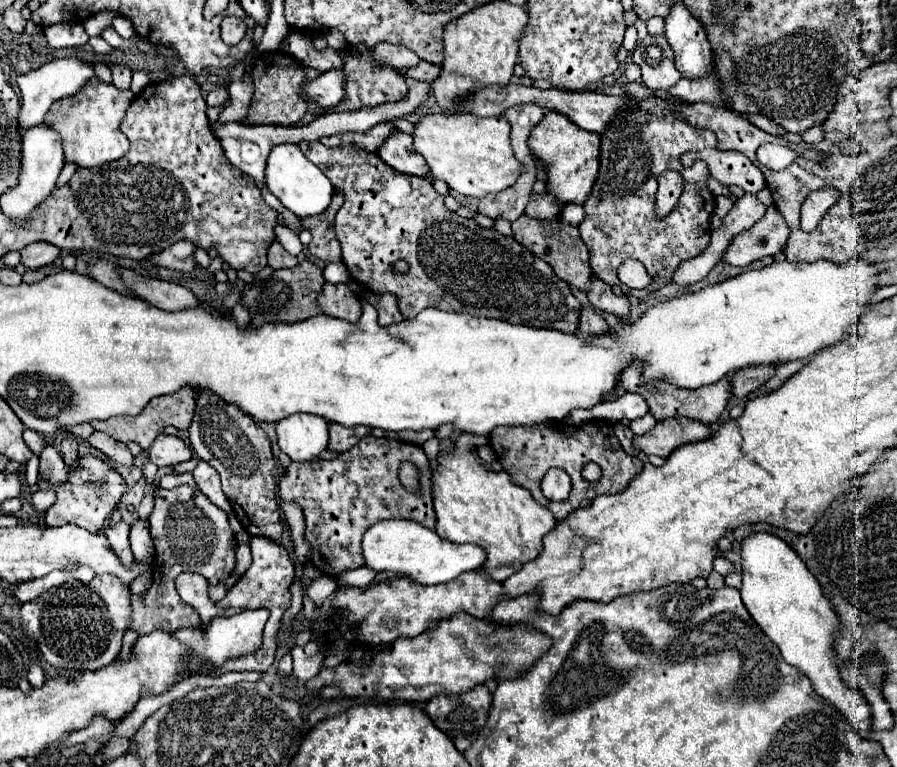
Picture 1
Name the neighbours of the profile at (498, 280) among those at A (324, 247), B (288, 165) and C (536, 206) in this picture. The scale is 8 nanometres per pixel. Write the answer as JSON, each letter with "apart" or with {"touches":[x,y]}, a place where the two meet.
{"A":{"touches":[334,222]},"B":{"touches":[317,166]},"C":"apart"}

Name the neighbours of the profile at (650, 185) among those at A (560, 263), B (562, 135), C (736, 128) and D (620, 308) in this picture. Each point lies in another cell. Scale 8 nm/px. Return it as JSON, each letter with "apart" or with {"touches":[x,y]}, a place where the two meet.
{"A":{"touches":[586,249]},"B":{"touches":[597,171]},"C":{"touches":[700,127]},"D":{"touches":[602,280]}}

